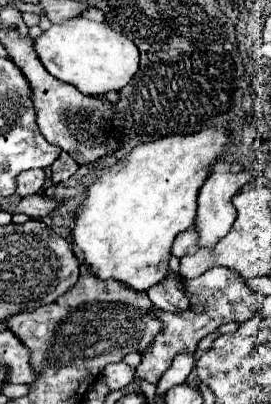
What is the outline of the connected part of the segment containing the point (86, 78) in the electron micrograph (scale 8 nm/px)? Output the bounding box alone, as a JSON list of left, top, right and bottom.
[36,17,140,95]

